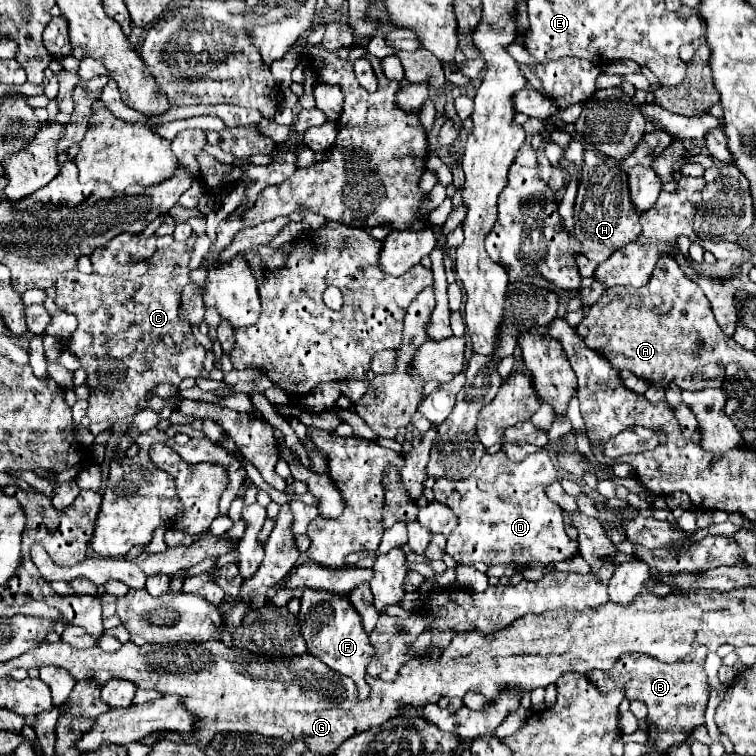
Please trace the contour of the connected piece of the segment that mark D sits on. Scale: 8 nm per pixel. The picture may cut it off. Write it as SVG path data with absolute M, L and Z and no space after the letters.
M541 449L525 461L515 463L503 451L483 455L479 467L463 481L437 479L435 499L449 505L459 517L459 525L447 537L447 553L461 565L533 565L567 561L577 551L577 543L565 533L563 509L545 495L545 485L557 479L557 469Z

